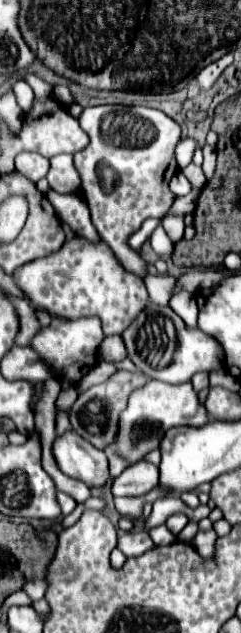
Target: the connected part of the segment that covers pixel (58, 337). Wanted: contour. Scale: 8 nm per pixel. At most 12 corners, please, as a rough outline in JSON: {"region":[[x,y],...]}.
{"region":[[53,317],[31,349],[55,379],[85,377],[97,363],[99,317]]}

